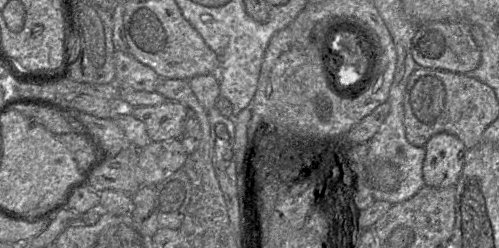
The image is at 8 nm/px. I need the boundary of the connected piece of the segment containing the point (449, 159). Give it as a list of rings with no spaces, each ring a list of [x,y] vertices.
[[[442,132],[432,136],[424,147],[422,174],[425,185],[455,186],[465,164],[464,143],[455,135]]]

